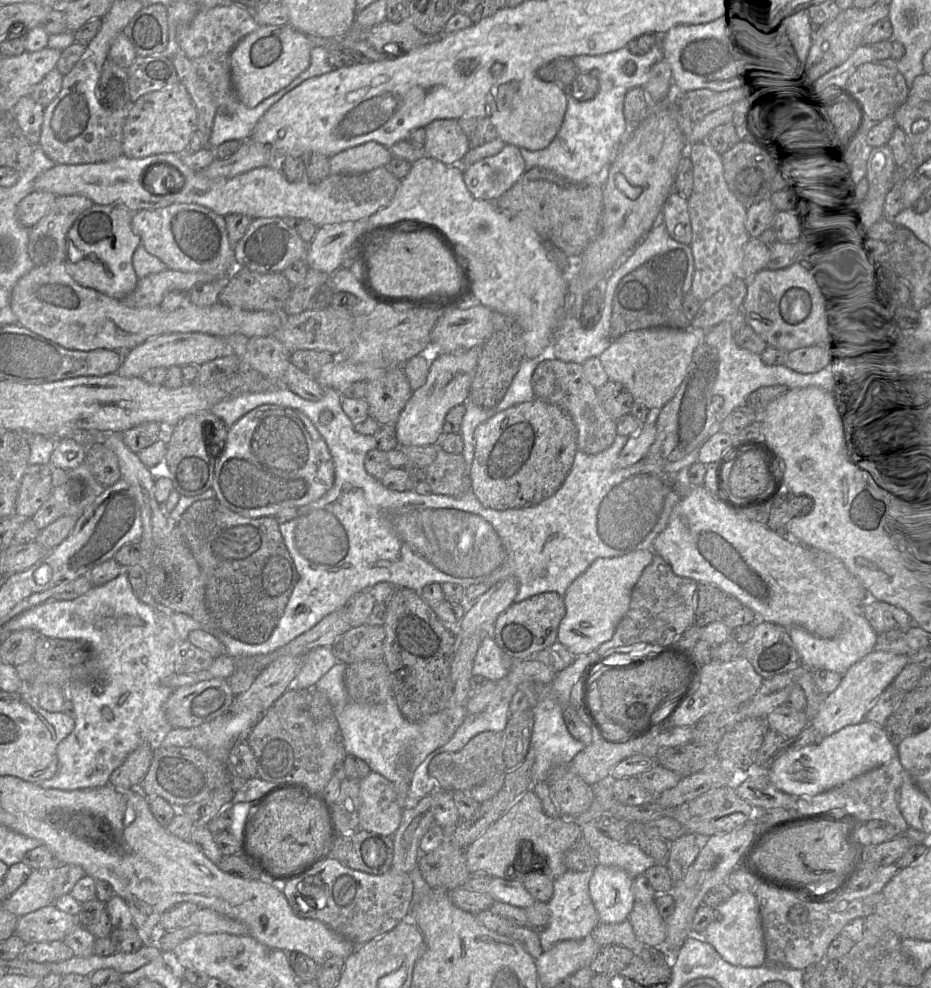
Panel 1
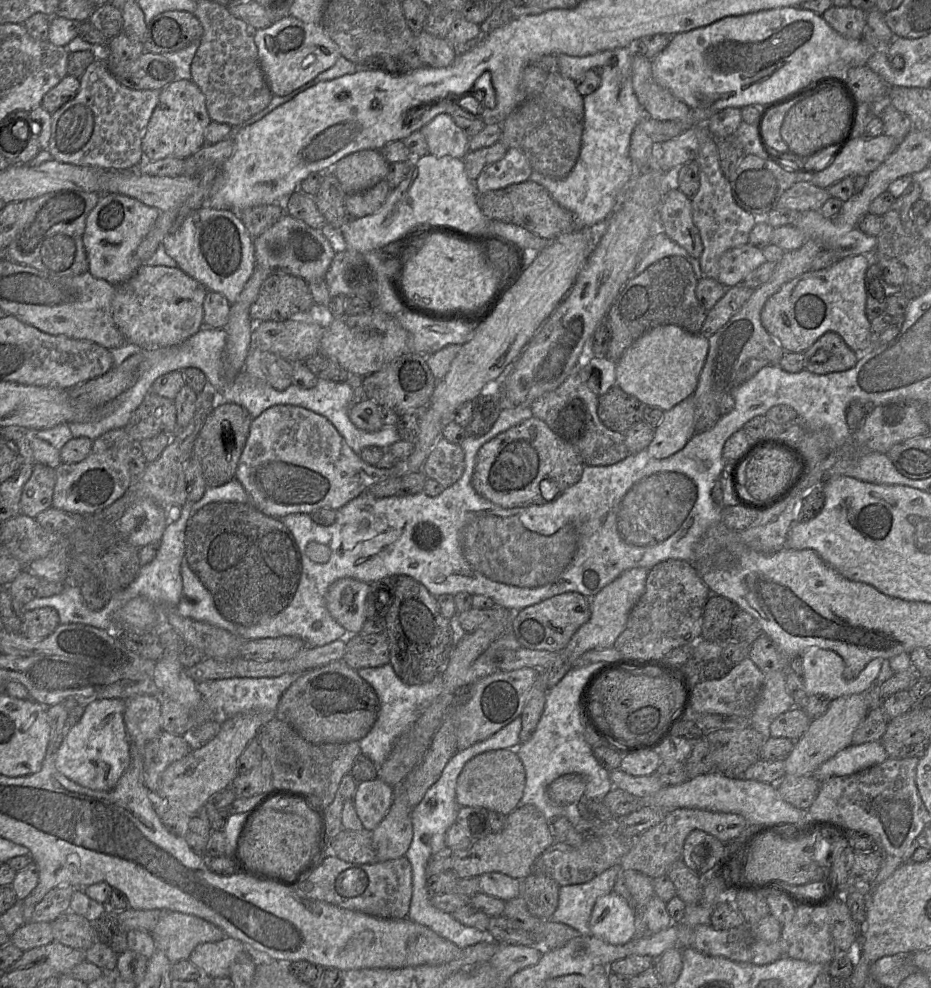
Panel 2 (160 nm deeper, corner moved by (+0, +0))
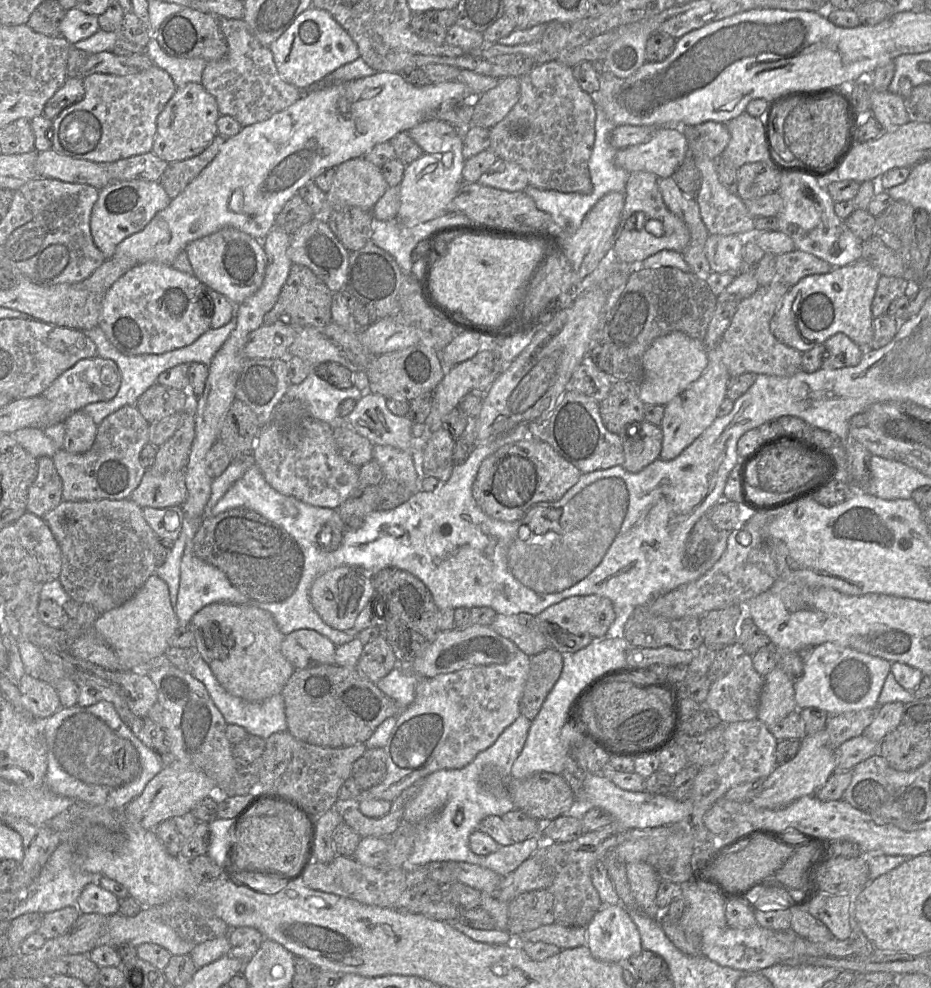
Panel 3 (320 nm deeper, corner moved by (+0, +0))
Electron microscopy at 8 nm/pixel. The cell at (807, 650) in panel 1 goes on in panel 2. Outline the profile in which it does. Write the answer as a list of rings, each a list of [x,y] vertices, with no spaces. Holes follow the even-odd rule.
[[[810,647],[802,652],[801,657],[803,659],[802,679],[807,695],[823,694],[830,699],[859,694],[870,690],[876,684],[884,661],[882,658],[871,660],[855,678],[849,680],[846,679],[843,674],[845,663],[842,657],[832,650]]]

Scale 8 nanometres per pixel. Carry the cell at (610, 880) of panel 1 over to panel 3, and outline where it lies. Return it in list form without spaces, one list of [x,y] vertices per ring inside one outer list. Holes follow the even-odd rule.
[[[621,904],[605,905],[586,926],[586,946],[600,961],[627,961],[643,949],[639,931]]]

